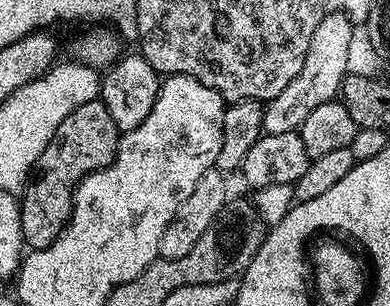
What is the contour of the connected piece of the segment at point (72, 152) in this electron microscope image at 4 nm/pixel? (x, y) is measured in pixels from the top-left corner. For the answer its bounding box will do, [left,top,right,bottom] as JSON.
[18,100,122,251]

